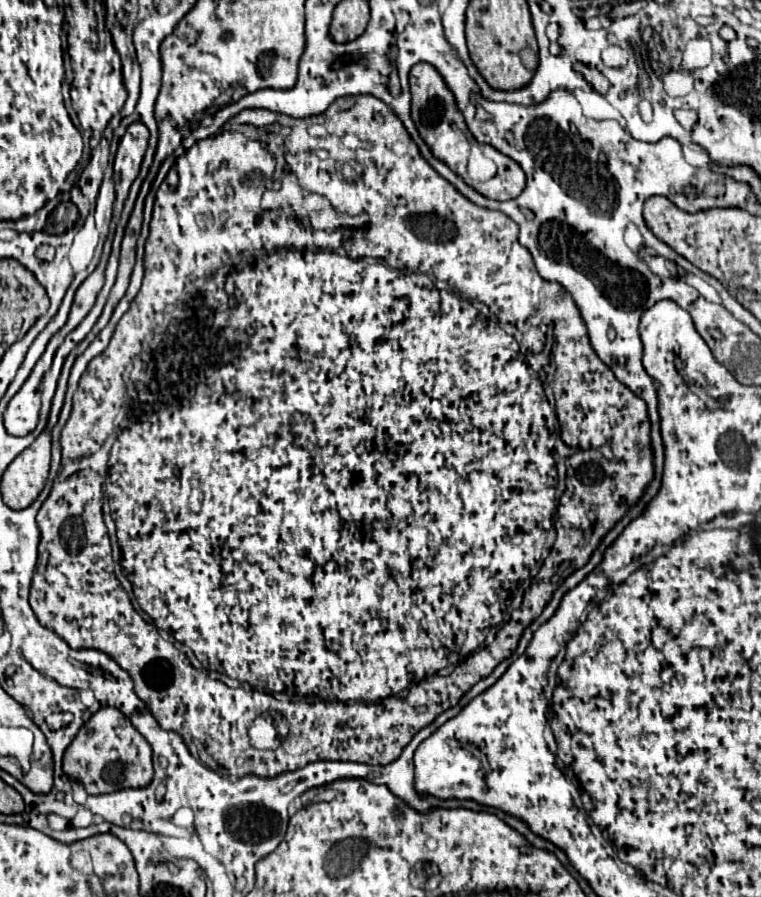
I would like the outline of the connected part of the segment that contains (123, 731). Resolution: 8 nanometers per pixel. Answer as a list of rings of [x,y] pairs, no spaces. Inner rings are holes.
[[[105,707],[79,729],[77,737],[67,747],[63,757],[63,773],[71,781],[79,781],[89,795],[113,793],[125,787],[145,787],[153,779],[151,745],[119,709]]]

